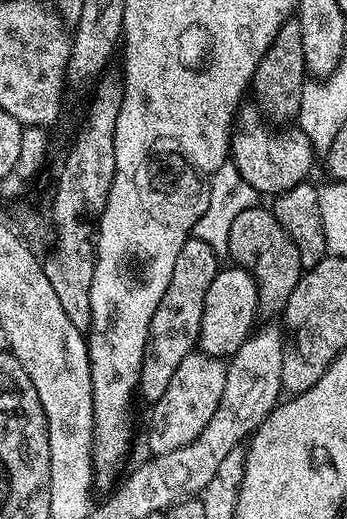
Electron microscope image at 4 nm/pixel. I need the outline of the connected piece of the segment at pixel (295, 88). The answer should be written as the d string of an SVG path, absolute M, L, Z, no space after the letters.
M289 19L278 31L274 43L270 43L266 55L262 55L250 86L251 92L253 94L256 92L255 104L273 126L284 127L299 118L302 107L302 91L306 84L307 73L308 68L304 62L304 52L302 51L300 23L299 20Z

